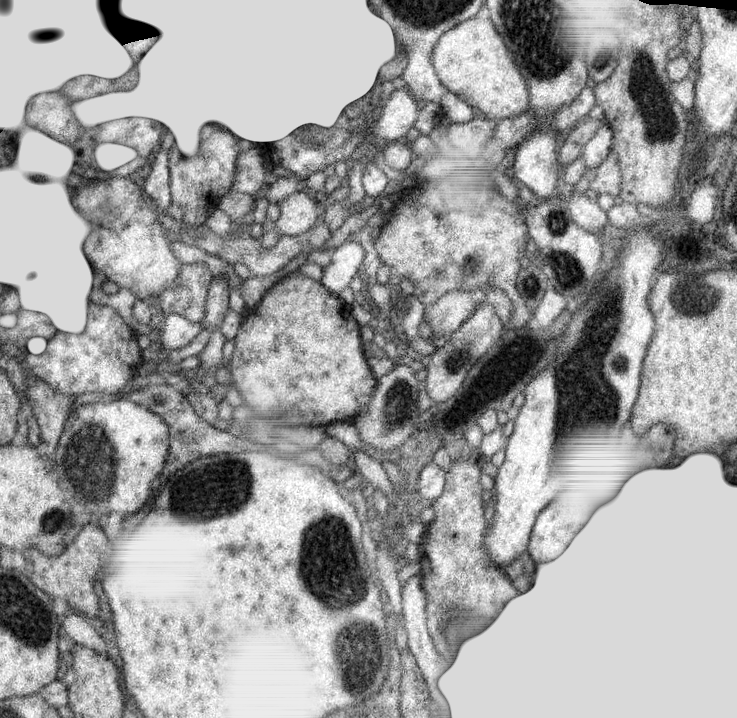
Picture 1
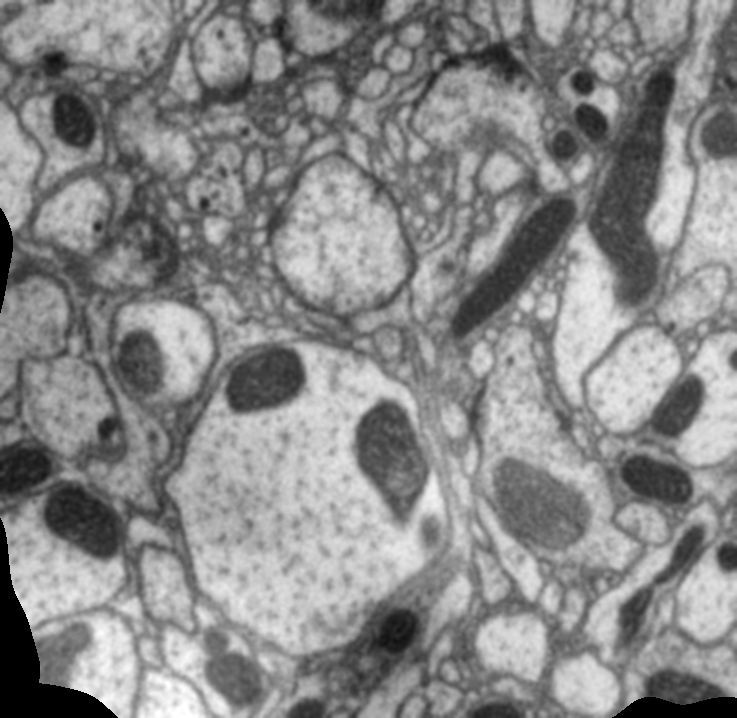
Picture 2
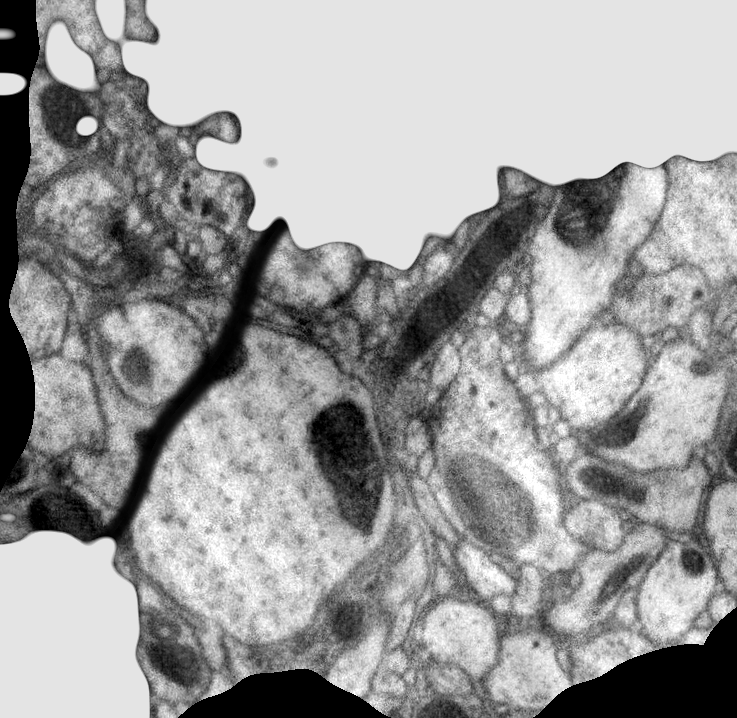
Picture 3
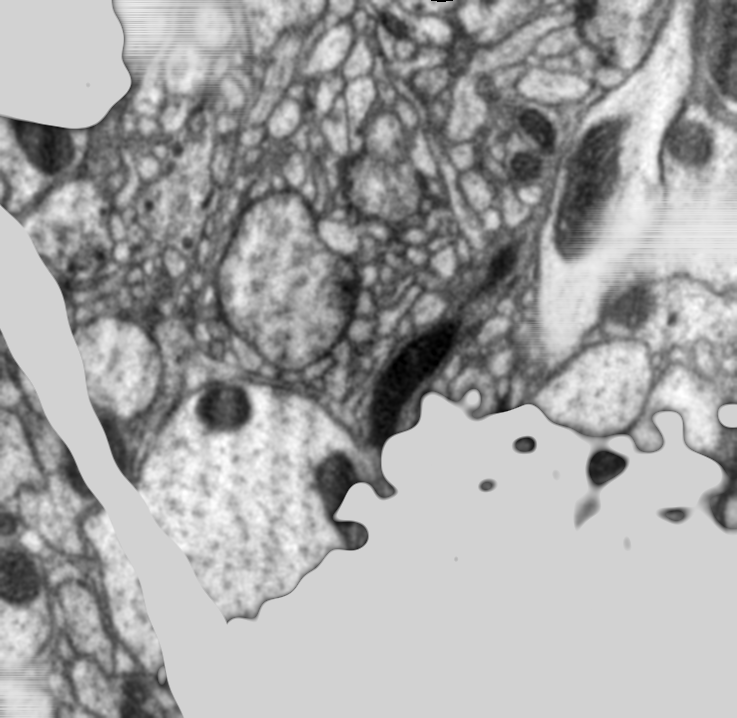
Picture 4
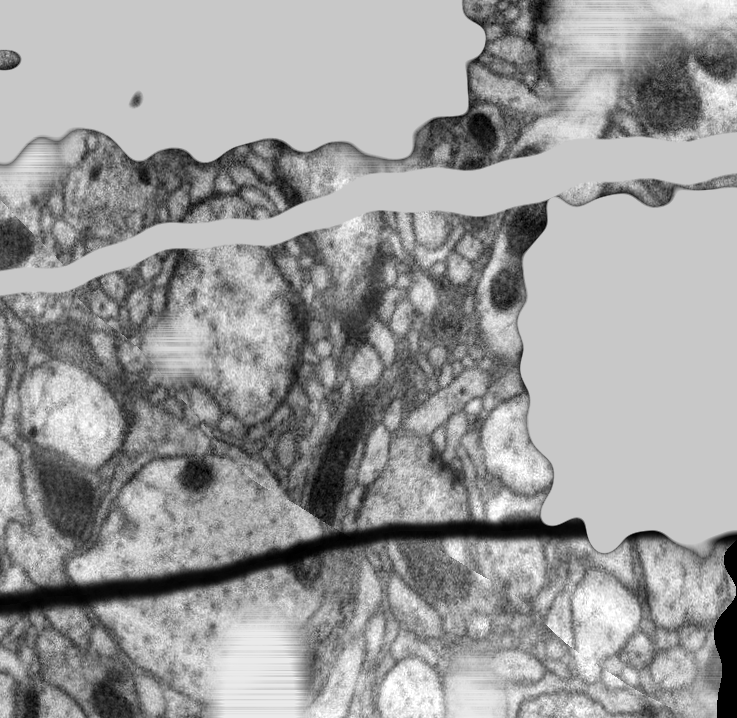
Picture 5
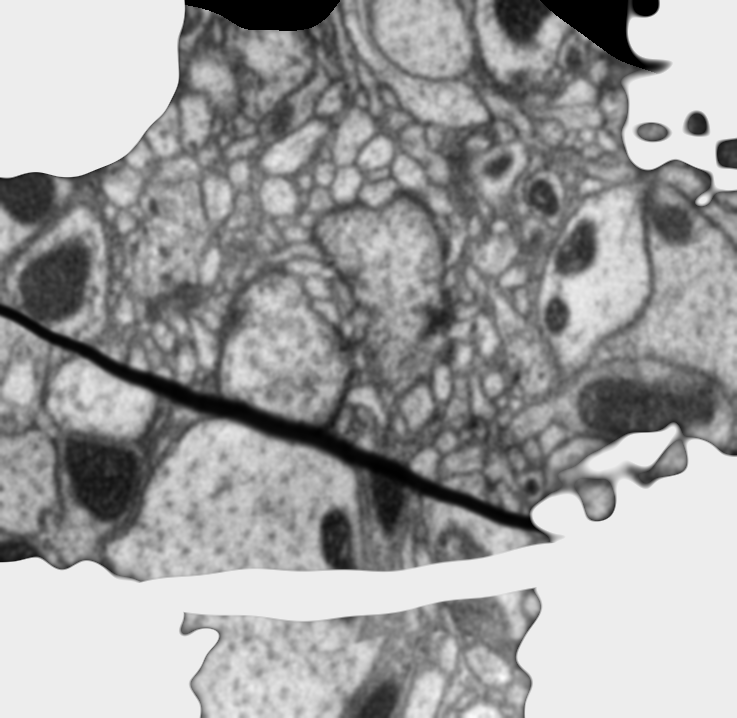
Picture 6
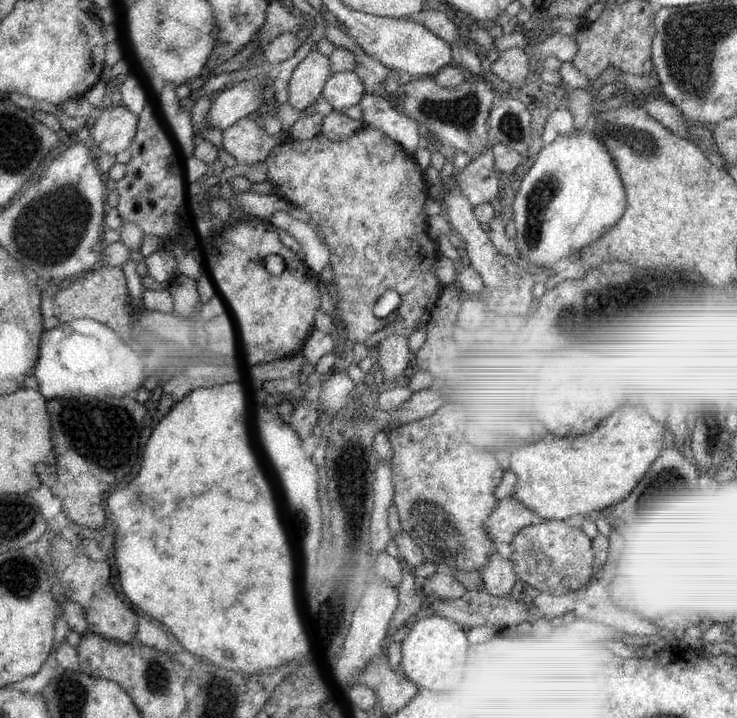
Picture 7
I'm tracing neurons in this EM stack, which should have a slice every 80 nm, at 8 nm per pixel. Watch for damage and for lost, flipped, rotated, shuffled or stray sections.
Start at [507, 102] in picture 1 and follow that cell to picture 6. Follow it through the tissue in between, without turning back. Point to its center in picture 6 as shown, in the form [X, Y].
[415, 20]

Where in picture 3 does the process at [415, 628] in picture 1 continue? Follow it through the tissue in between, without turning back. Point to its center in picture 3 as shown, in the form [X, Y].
[487, 580]

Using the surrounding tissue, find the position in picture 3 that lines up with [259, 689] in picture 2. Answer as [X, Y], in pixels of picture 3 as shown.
[210, 681]

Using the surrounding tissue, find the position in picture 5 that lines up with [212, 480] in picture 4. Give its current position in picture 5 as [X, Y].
[170, 552]

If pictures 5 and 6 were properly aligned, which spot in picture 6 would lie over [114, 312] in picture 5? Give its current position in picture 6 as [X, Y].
[167, 365]

